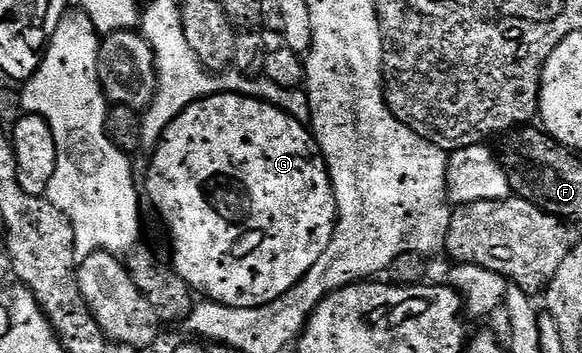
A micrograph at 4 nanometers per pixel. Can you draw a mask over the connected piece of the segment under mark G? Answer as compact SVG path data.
M214 93L211 97L204 97L200 101L194 102L190 107L186 107L186 111L182 111L182 115L178 115L170 123L170 127L164 132L160 138L159 145L155 146L152 157L152 166L148 169L148 193L146 189L146 197L152 200L152 205L156 208L158 216L164 220L164 225L168 228L168 233L172 236L172 257L171 264L178 271L178 275L182 275L182 279L188 285L191 285L197 294L205 293L203 296L209 301L216 301L220 305L229 305L234 308L258 308L260 305L270 304L280 296L289 292L303 276L310 271L310 267L314 267L314 263L318 263L322 253L326 251L326 247L330 246L330 239L336 230L336 196L332 193L332 180L326 172L324 156L319 153L316 148L316 138L311 136L307 128L302 127L301 122L293 121L289 113L284 113L280 109L275 109L273 105L265 105L263 101L256 100L255 97L240 97L236 93Z

